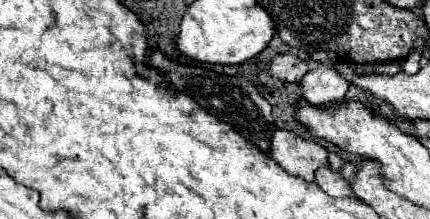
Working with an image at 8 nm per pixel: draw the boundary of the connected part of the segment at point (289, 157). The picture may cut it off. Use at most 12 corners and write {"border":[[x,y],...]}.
{"border":[[277,130],[271,158],[285,172],[315,182],[327,150]]}

